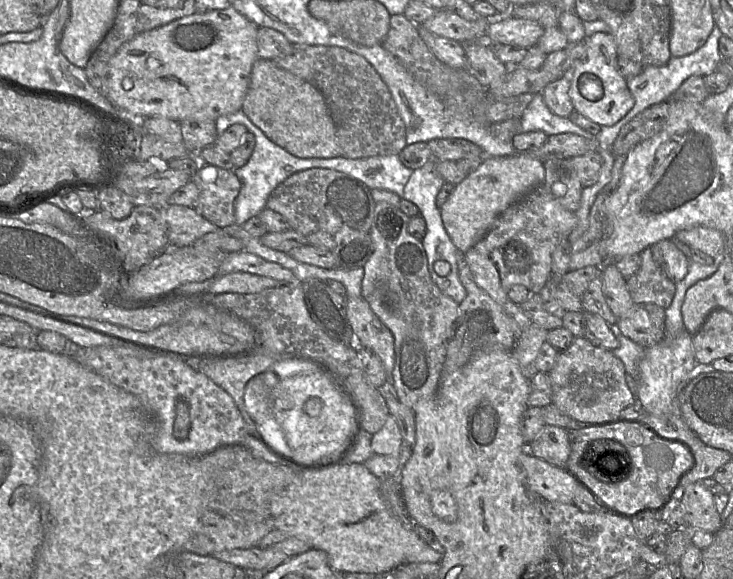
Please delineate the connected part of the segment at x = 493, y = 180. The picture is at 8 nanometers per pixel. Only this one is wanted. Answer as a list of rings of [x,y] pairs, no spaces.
[[[528,154],[485,157],[478,169],[455,186],[451,198],[440,208],[443,225],[453,244],[465,254],[485,237],[505,209],[543,185],[544,179],[543,163]]]

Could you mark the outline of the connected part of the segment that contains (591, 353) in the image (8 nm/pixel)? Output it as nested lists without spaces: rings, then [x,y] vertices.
[[[574,337],[571,345],[558,353],[548,375],[552,389],[551,404],[580,422],[610,422],[618,418],[620,412],[636,399],[626,383],[623,362],[612,350],[595,346],[585,337]]]

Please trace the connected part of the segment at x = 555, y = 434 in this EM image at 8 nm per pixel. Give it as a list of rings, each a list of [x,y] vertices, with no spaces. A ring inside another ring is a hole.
[[[545,425],[534,440],[527,444],[526,452],[552,466],[565,468],[571,452],[568,430]]]

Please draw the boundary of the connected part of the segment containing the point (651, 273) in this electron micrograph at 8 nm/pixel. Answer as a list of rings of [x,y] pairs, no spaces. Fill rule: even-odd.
[[[650,248],[645,249],[639,255],[641,265],[638,272],[626,279],[633,302],[668,308],[675,295],[676,282],[671,280],[655,262]]]

